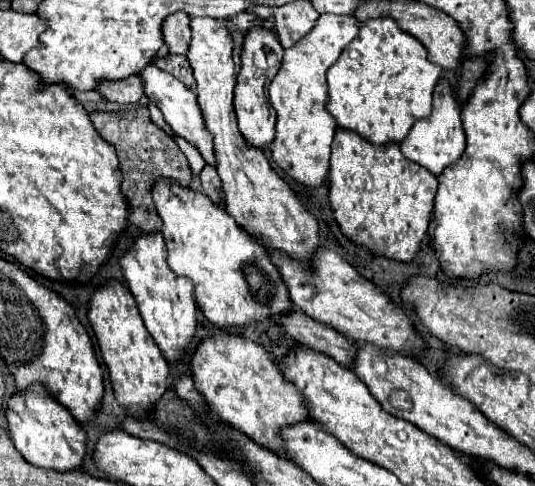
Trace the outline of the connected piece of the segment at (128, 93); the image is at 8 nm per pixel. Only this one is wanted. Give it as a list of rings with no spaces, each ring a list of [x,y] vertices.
[[[138,75],[126,77],[122,81],[102,81],[102,85],[98,85],[96,91],[110,103],[128,105],[136,103],[142,97],[142,81]]]

